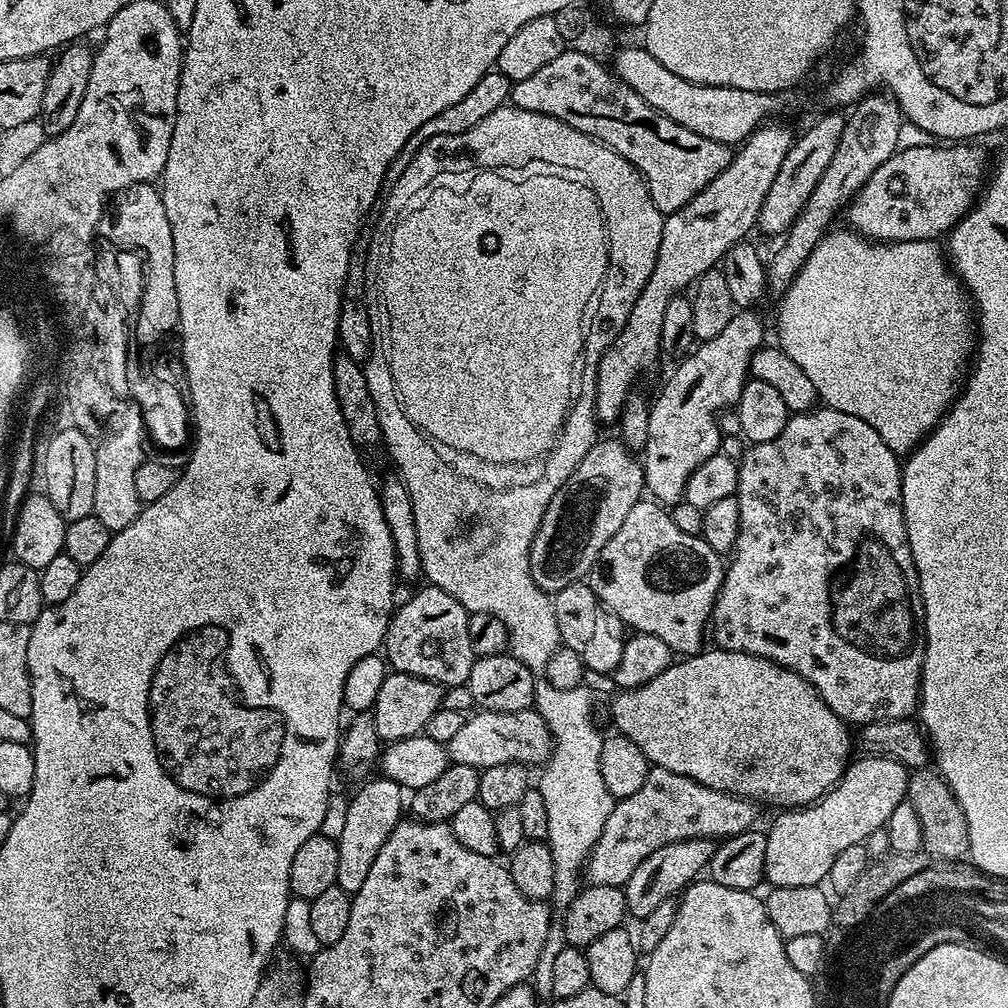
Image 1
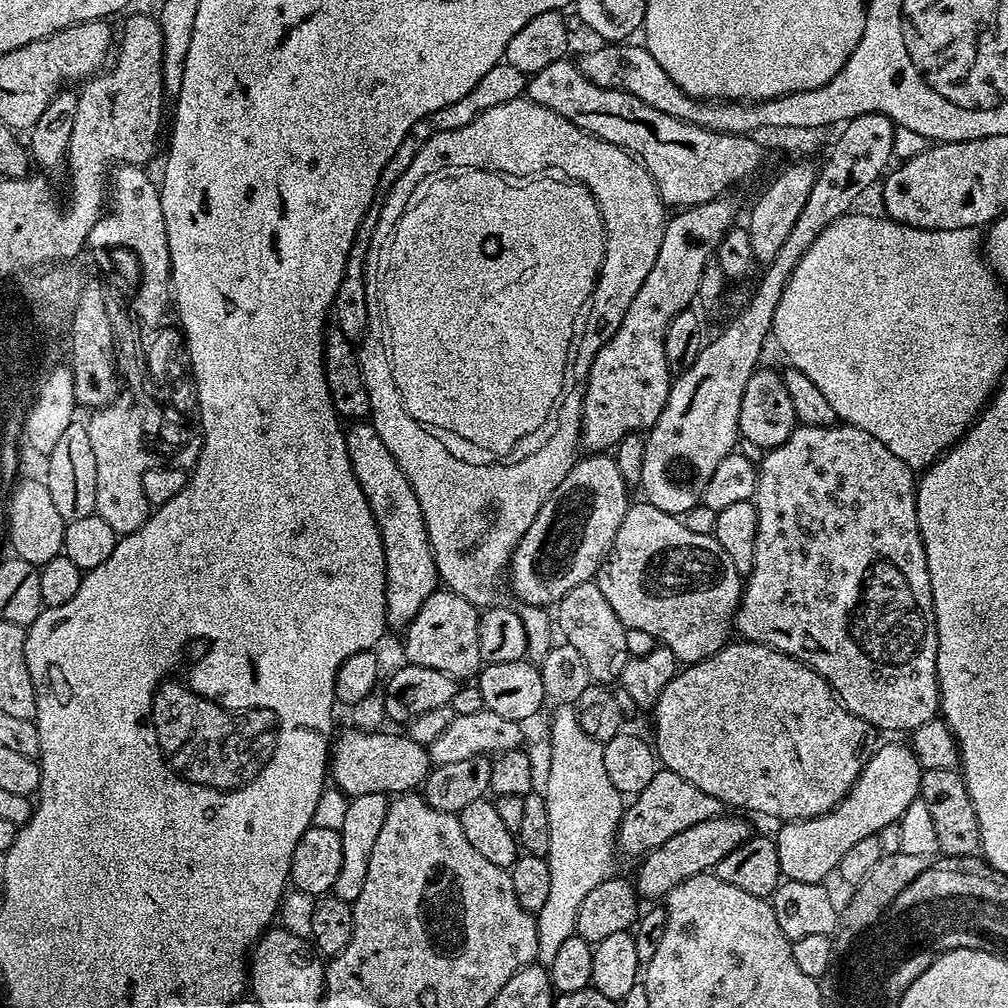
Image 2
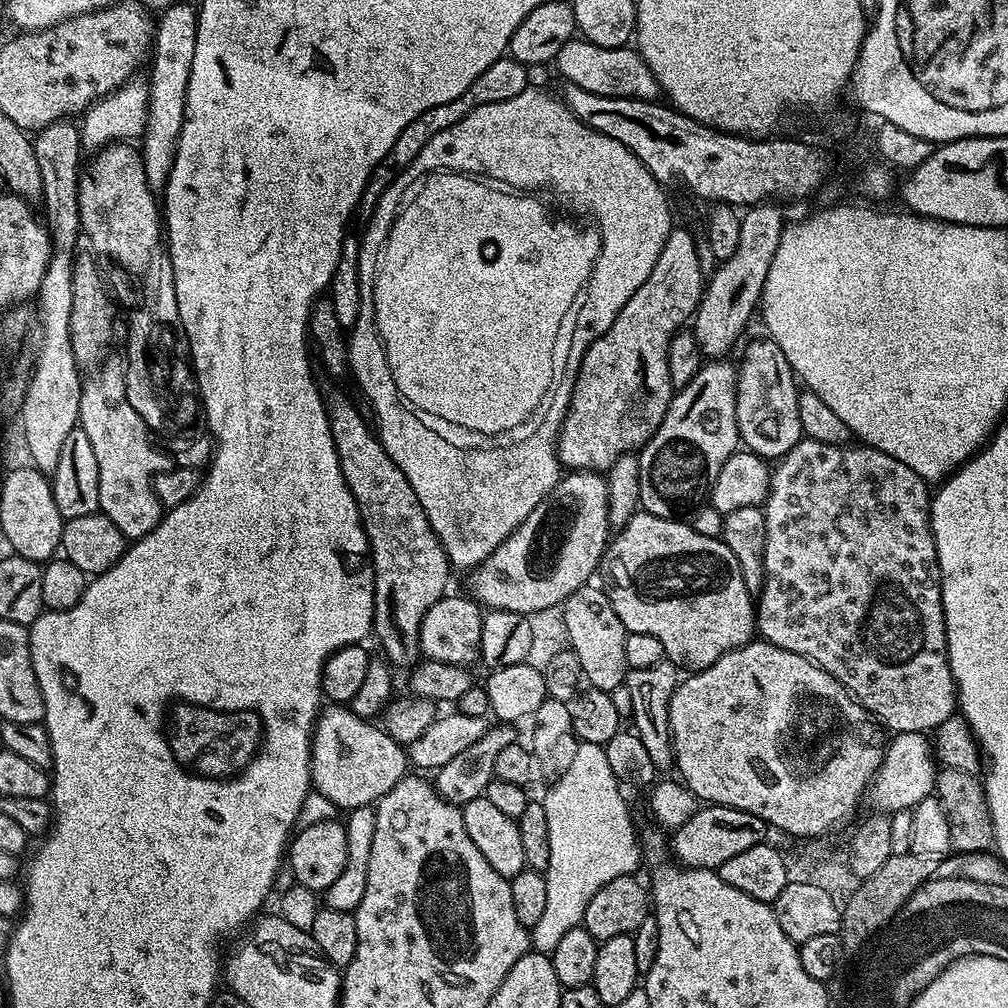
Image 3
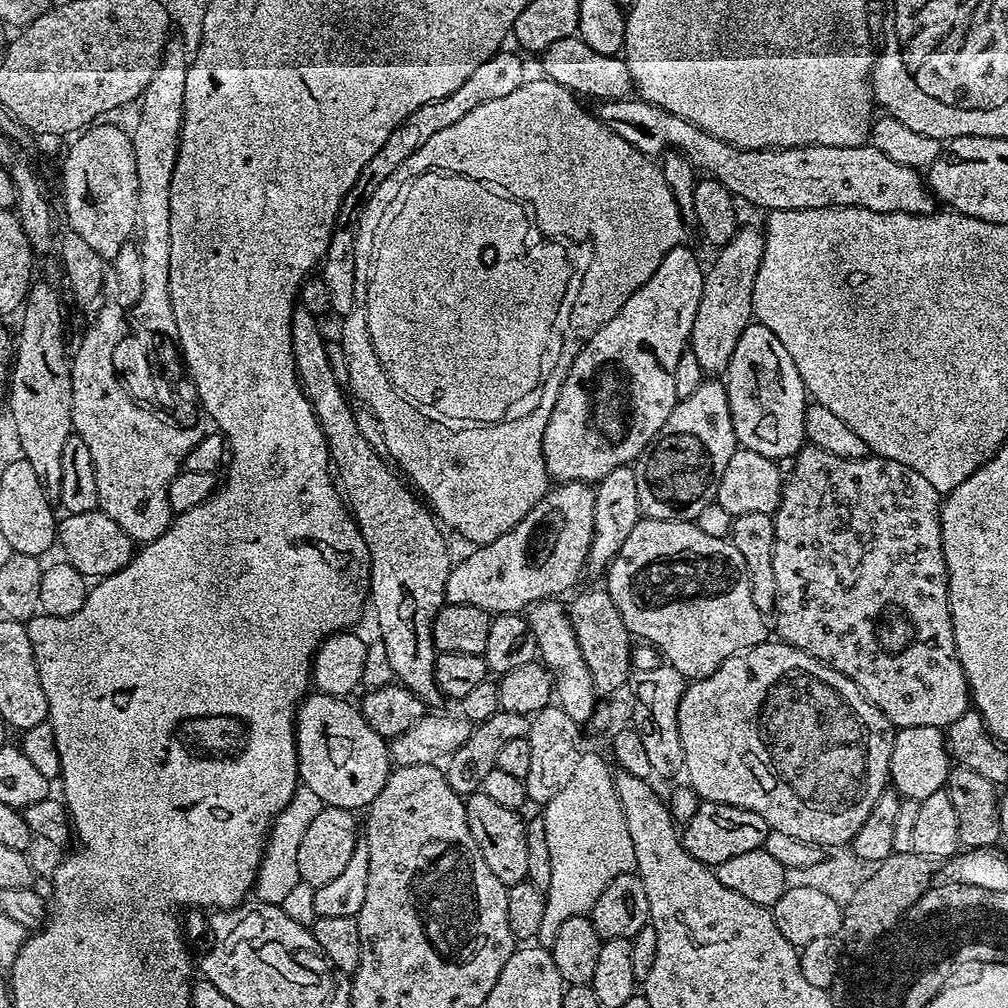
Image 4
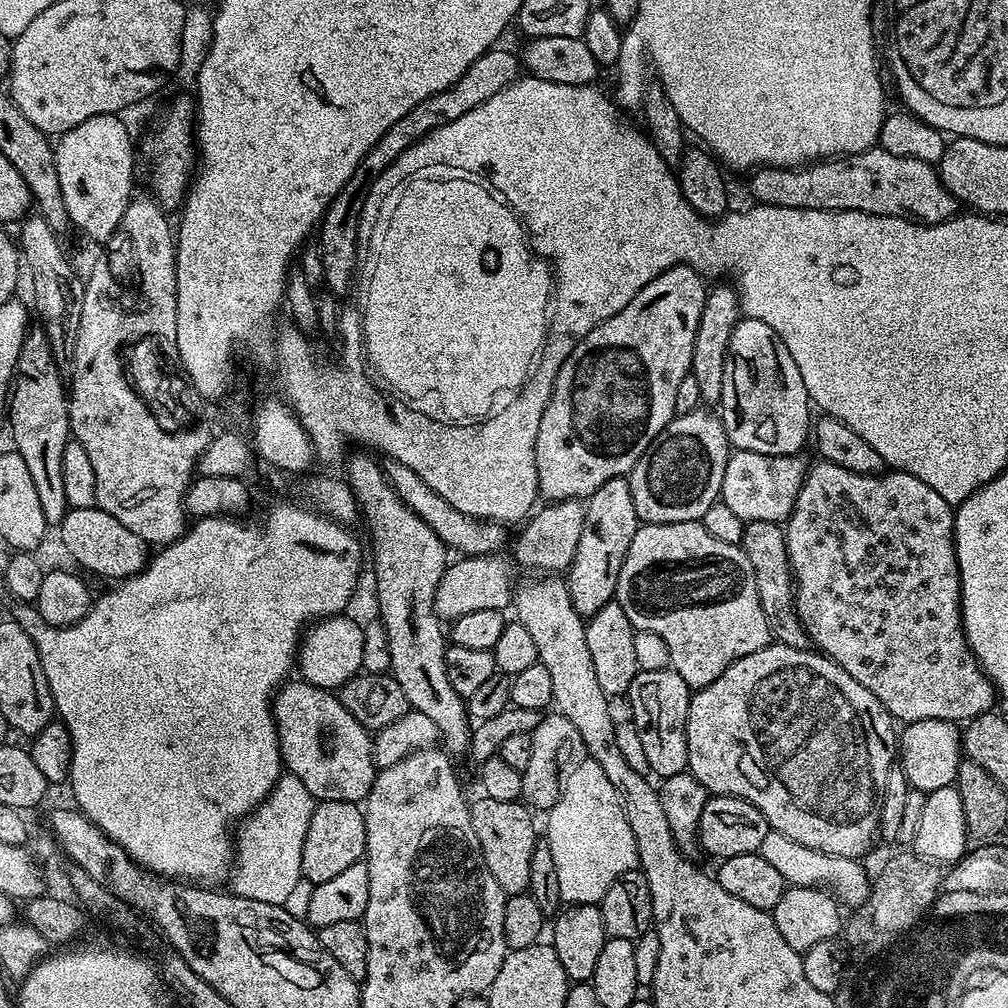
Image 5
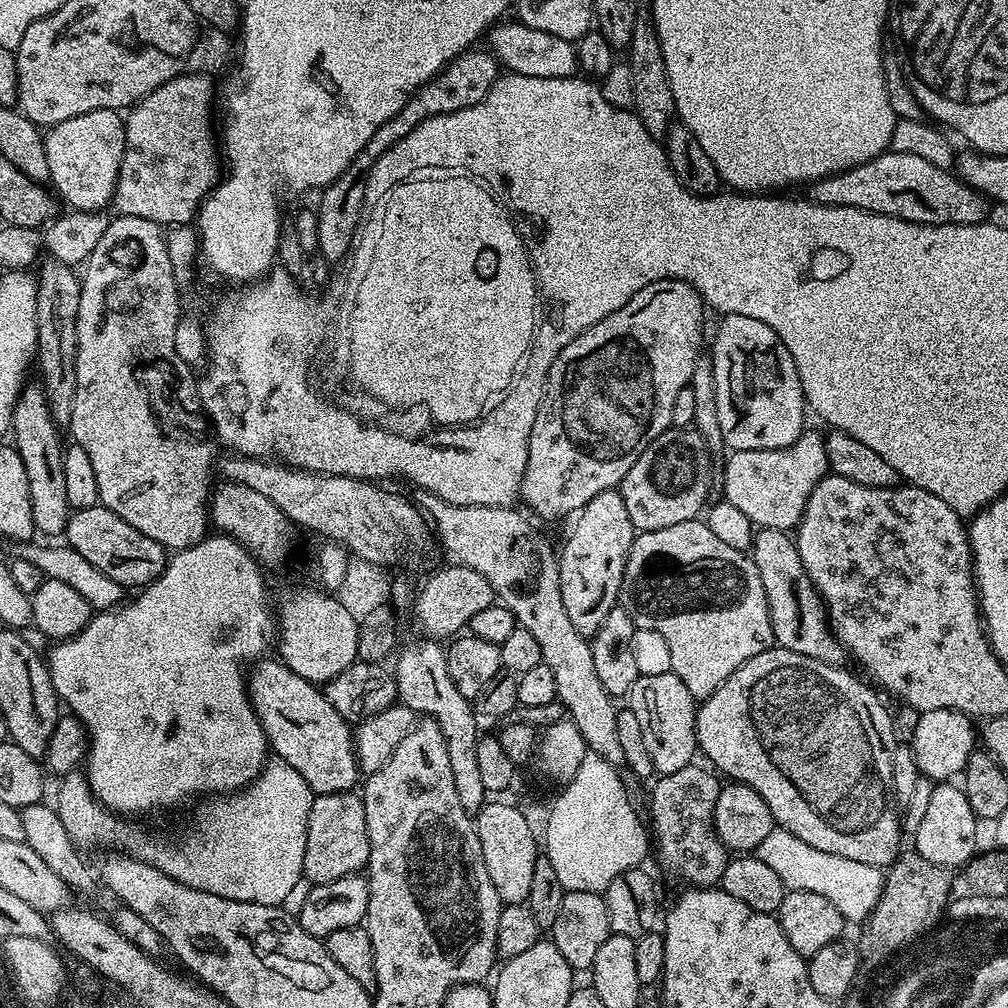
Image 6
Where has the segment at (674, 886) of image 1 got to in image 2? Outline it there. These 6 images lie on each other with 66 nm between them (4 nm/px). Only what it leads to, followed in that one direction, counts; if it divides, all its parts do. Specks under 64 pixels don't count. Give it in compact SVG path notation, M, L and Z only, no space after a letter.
M721 814L706 822L698 822L698 826L690 826L682 830L682 834L674 834L674 838L662 842L662 846L647 853L639 861L640 873L634 876L637 893L643 899L645 896L646 899L652 900L648 902L656 902L667 897L668 892L674 890L674 886L686 882L686 878L696 876L700 872L712 872L716 864L722 862L726 854L730 854L730 850L738 850L738 846L742 846L742 842L746 842L754 834L754 828L740 817L743 815L732 815L736 816Z

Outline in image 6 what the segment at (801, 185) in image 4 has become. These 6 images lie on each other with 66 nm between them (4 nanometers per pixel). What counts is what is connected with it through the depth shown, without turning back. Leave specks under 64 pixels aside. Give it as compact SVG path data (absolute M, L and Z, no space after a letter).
M893 150L817 180L807 189L806 196L816 204L857 208L879 216L896 216L915 224L982 224L989 219L988 197L971 188L955 171L934 166L915 154Z

